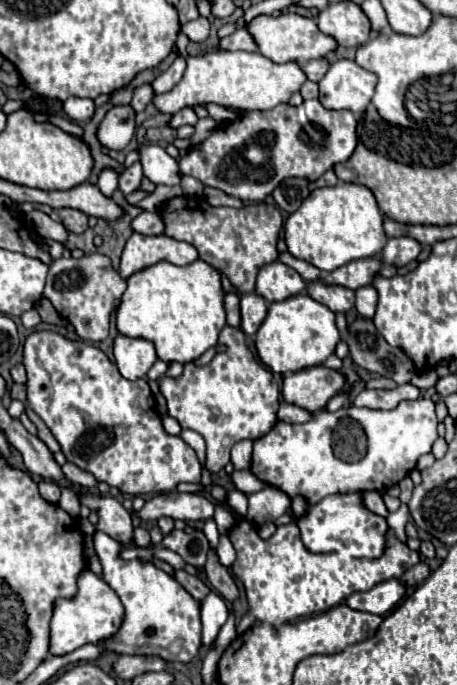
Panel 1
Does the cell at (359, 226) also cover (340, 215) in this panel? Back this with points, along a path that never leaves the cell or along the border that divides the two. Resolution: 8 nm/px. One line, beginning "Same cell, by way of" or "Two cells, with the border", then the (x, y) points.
Same cell, by way of (335, 226)

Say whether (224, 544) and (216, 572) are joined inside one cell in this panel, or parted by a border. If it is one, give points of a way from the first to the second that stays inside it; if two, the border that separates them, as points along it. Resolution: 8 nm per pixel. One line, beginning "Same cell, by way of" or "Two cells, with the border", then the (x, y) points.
Two cells, with the border (215, 551), (218, 560), (227, 569), (230, 569)

